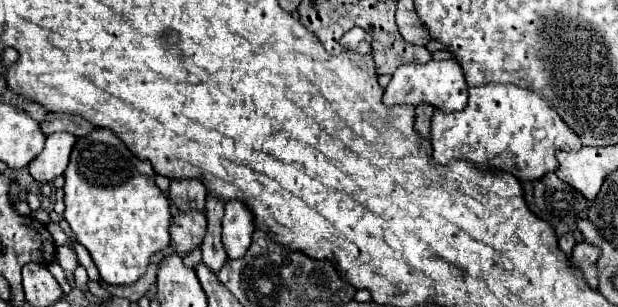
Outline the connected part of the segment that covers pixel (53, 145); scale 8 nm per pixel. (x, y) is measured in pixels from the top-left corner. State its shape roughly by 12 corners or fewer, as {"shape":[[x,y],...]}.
{"shape":[[48,134],[28,166],[38,182],[52,182],[68,166],[76,136]]}

